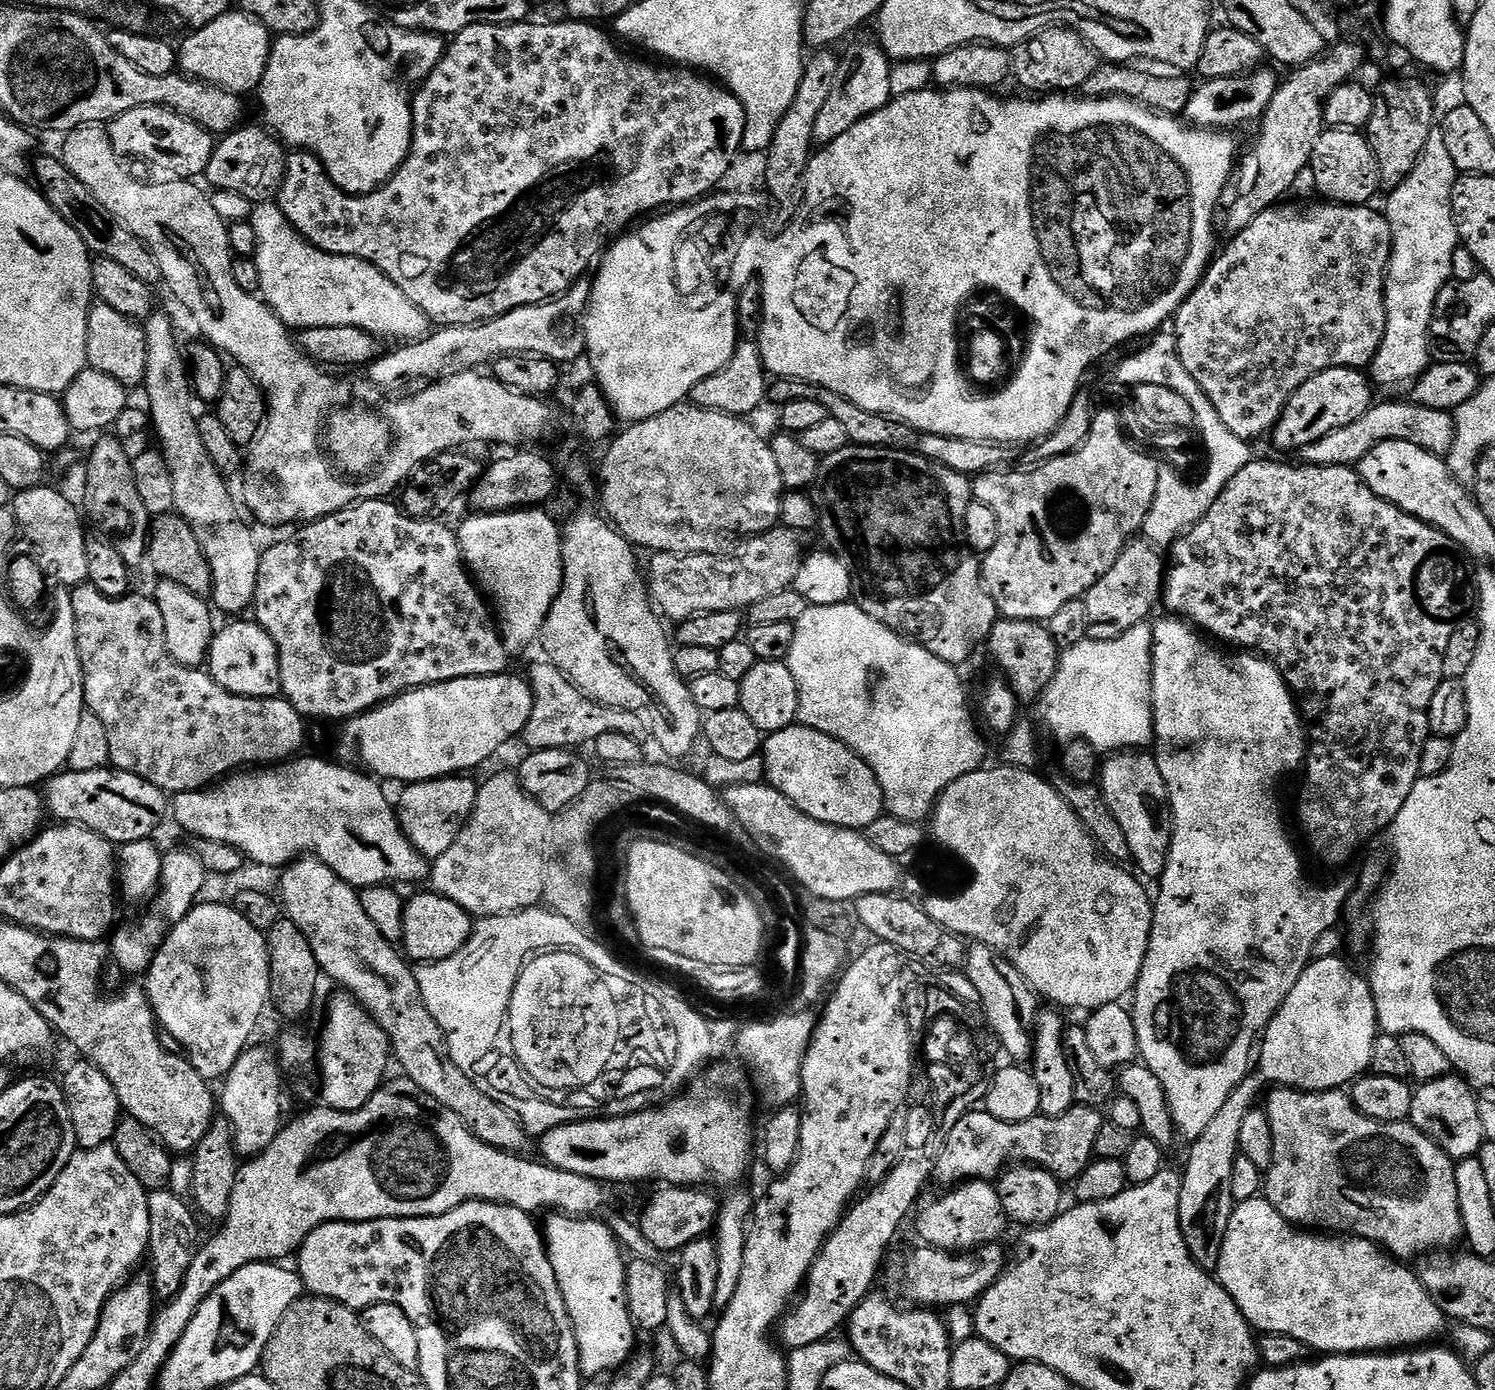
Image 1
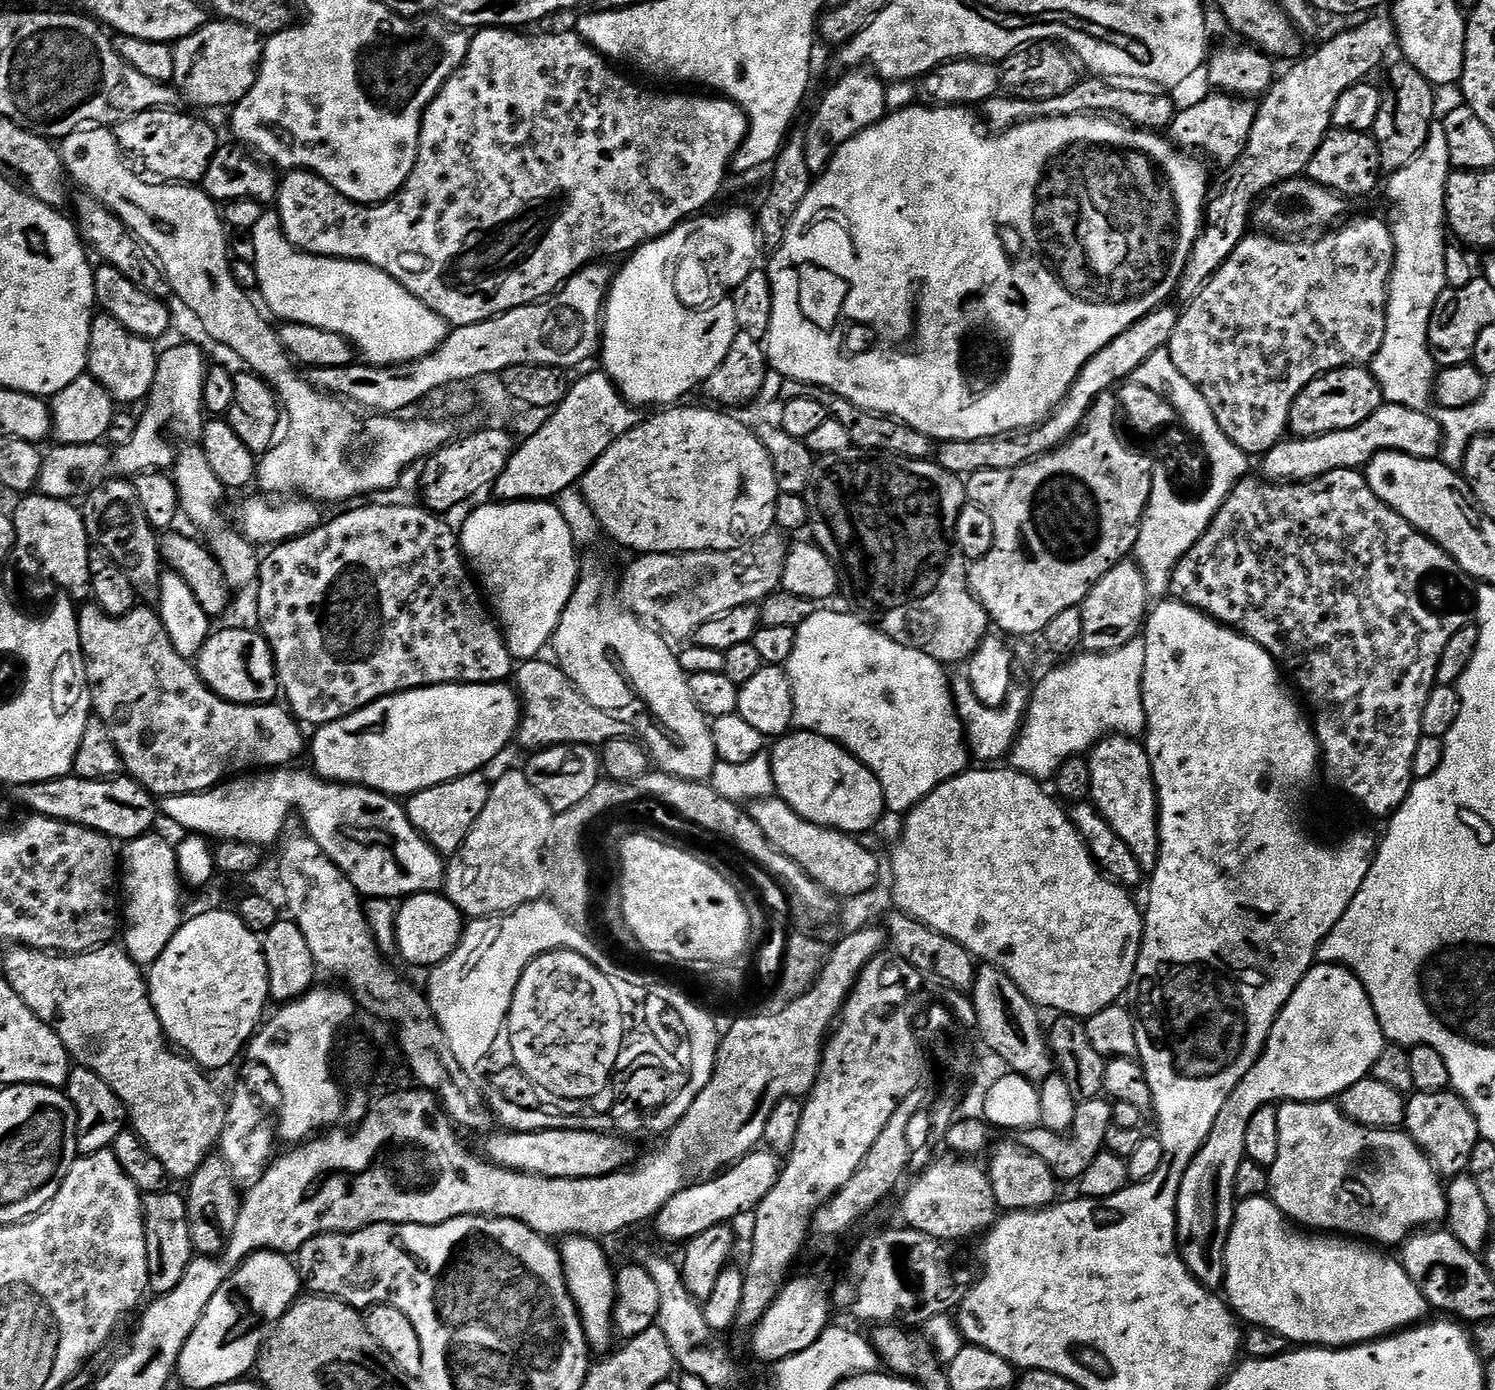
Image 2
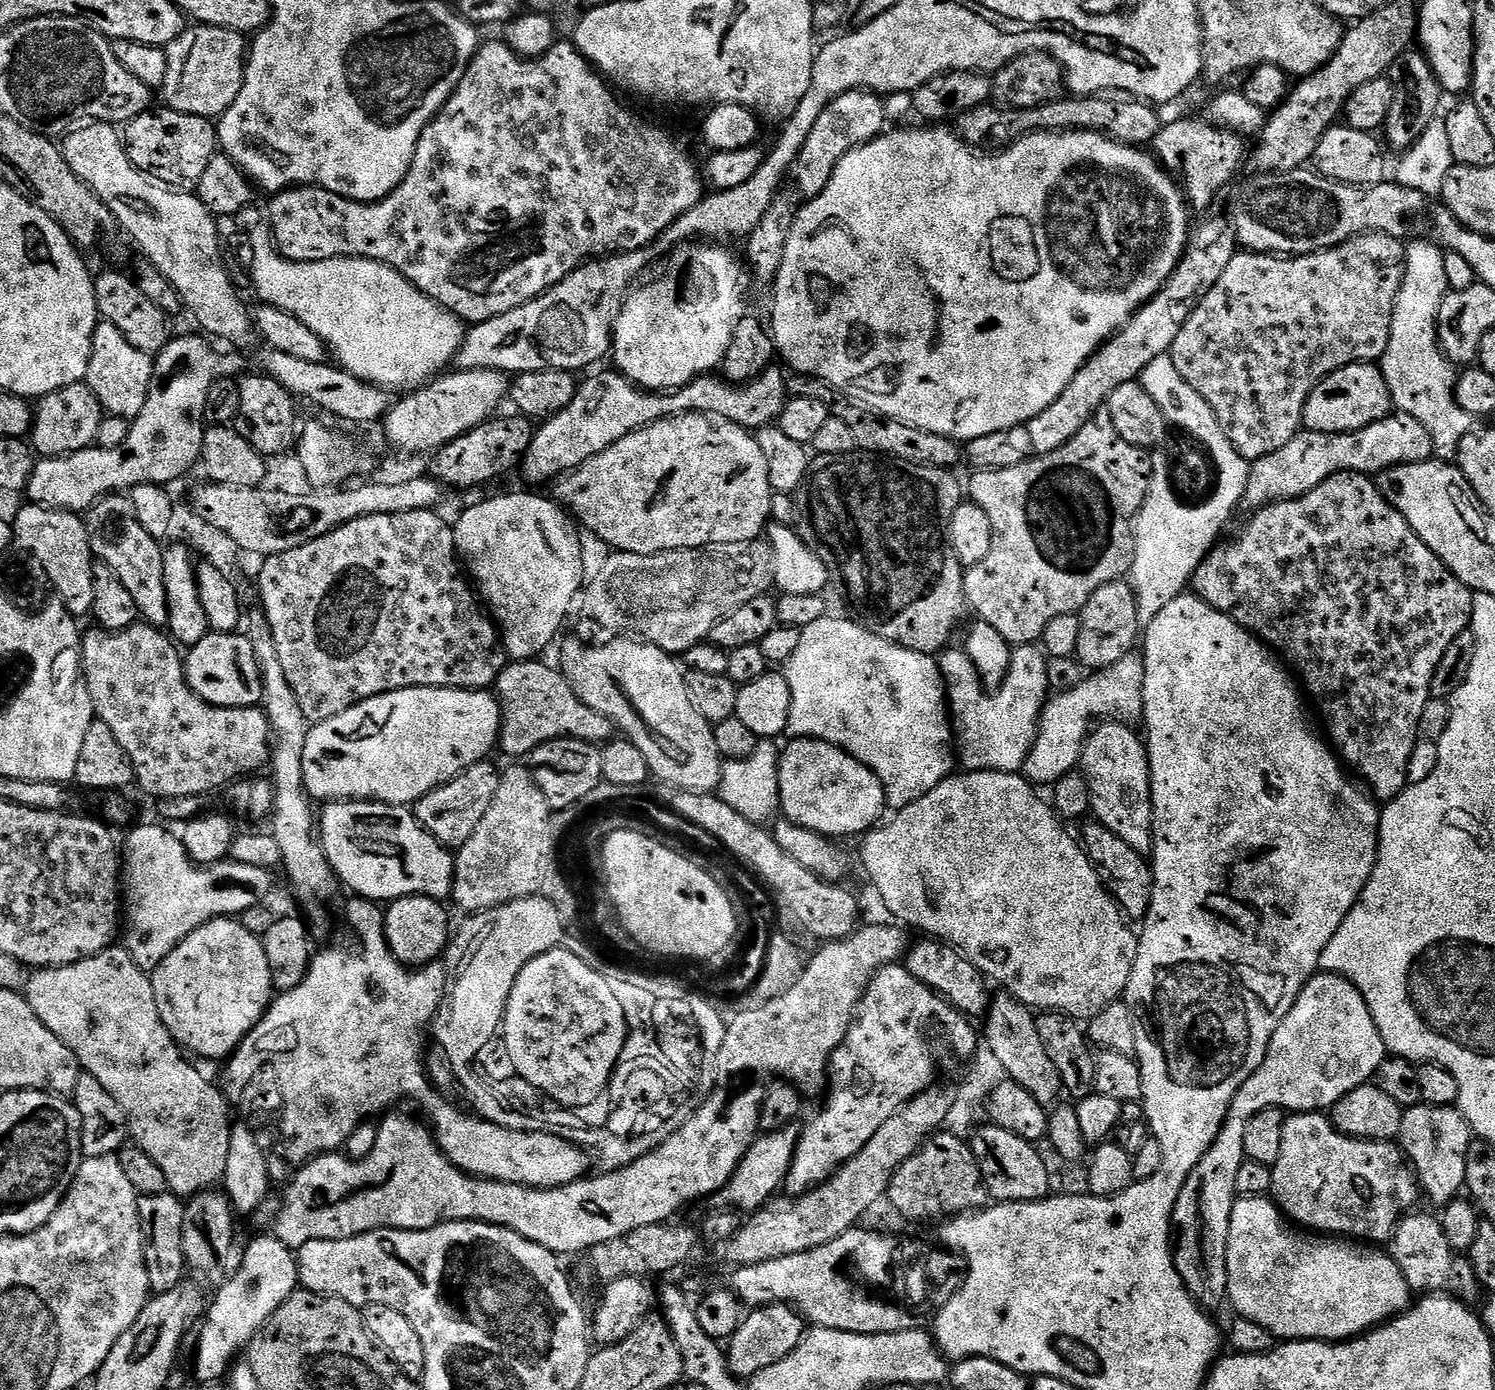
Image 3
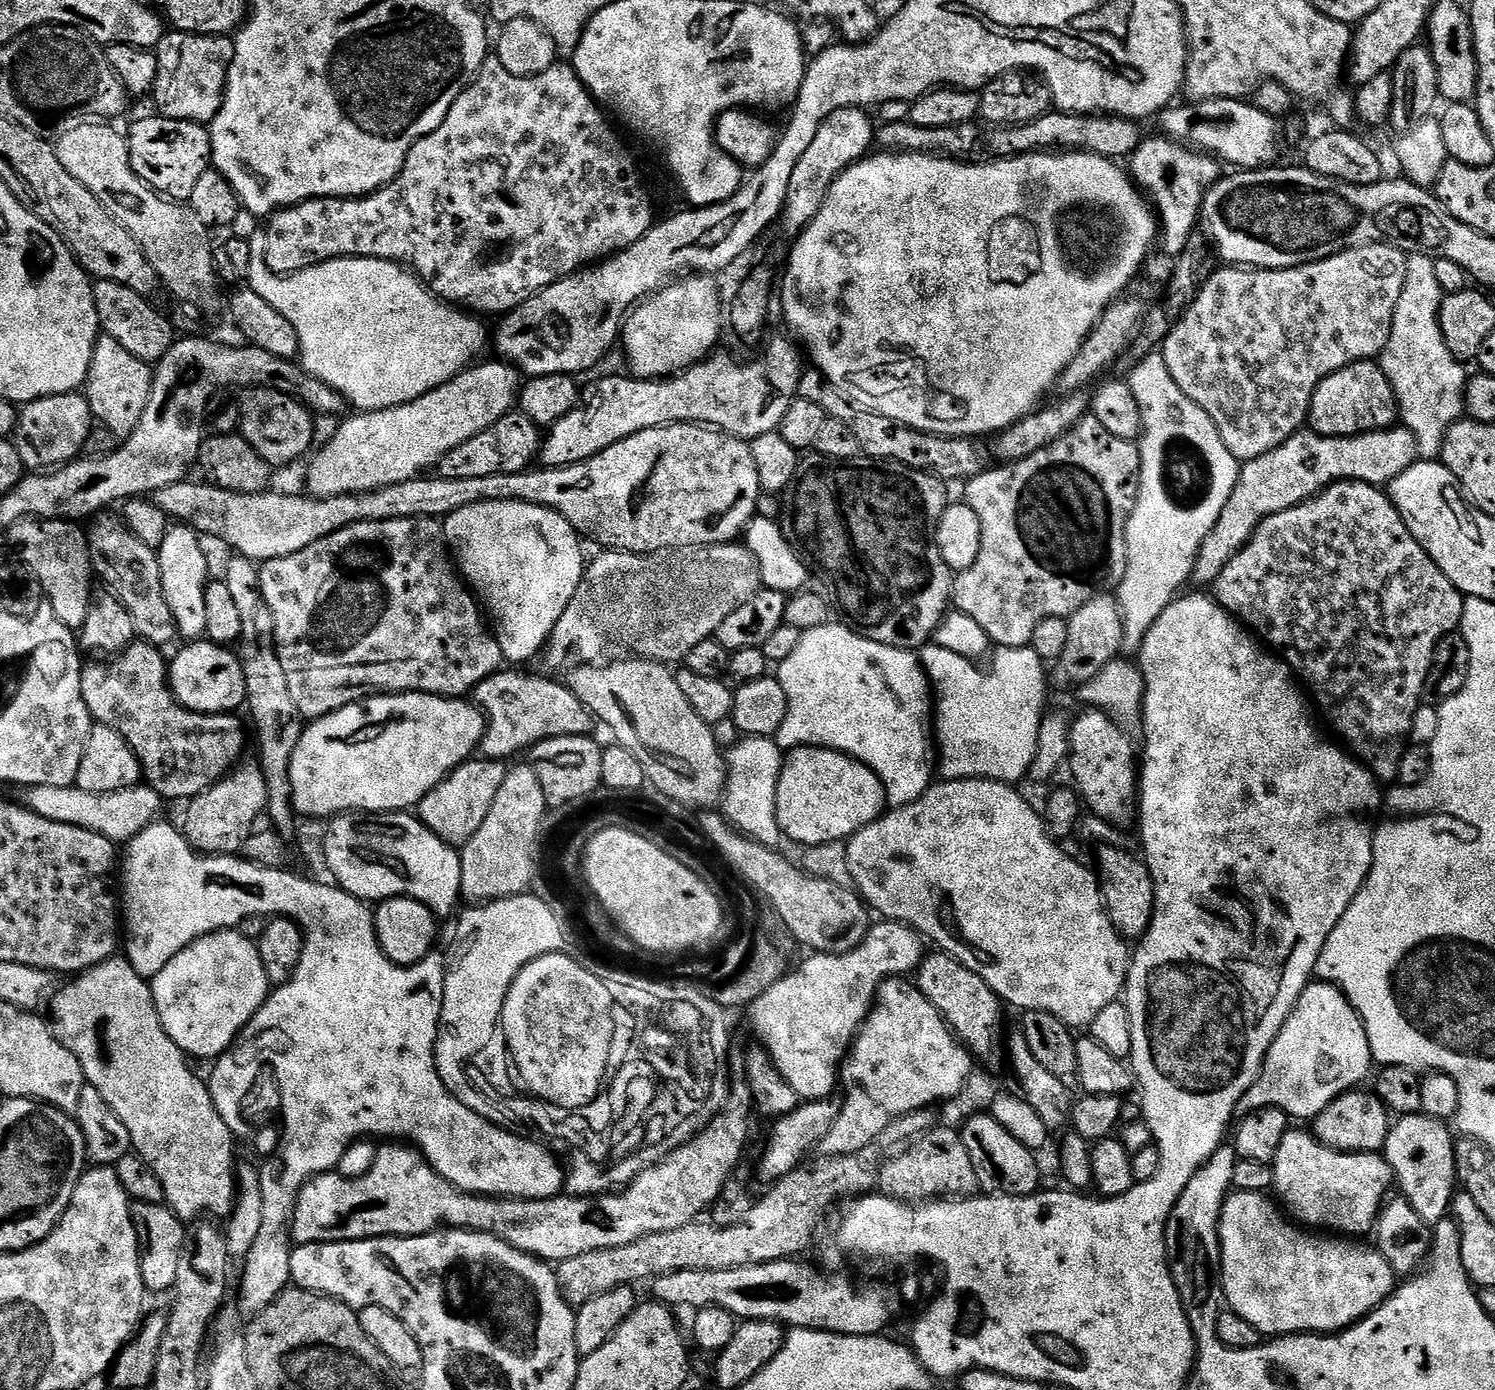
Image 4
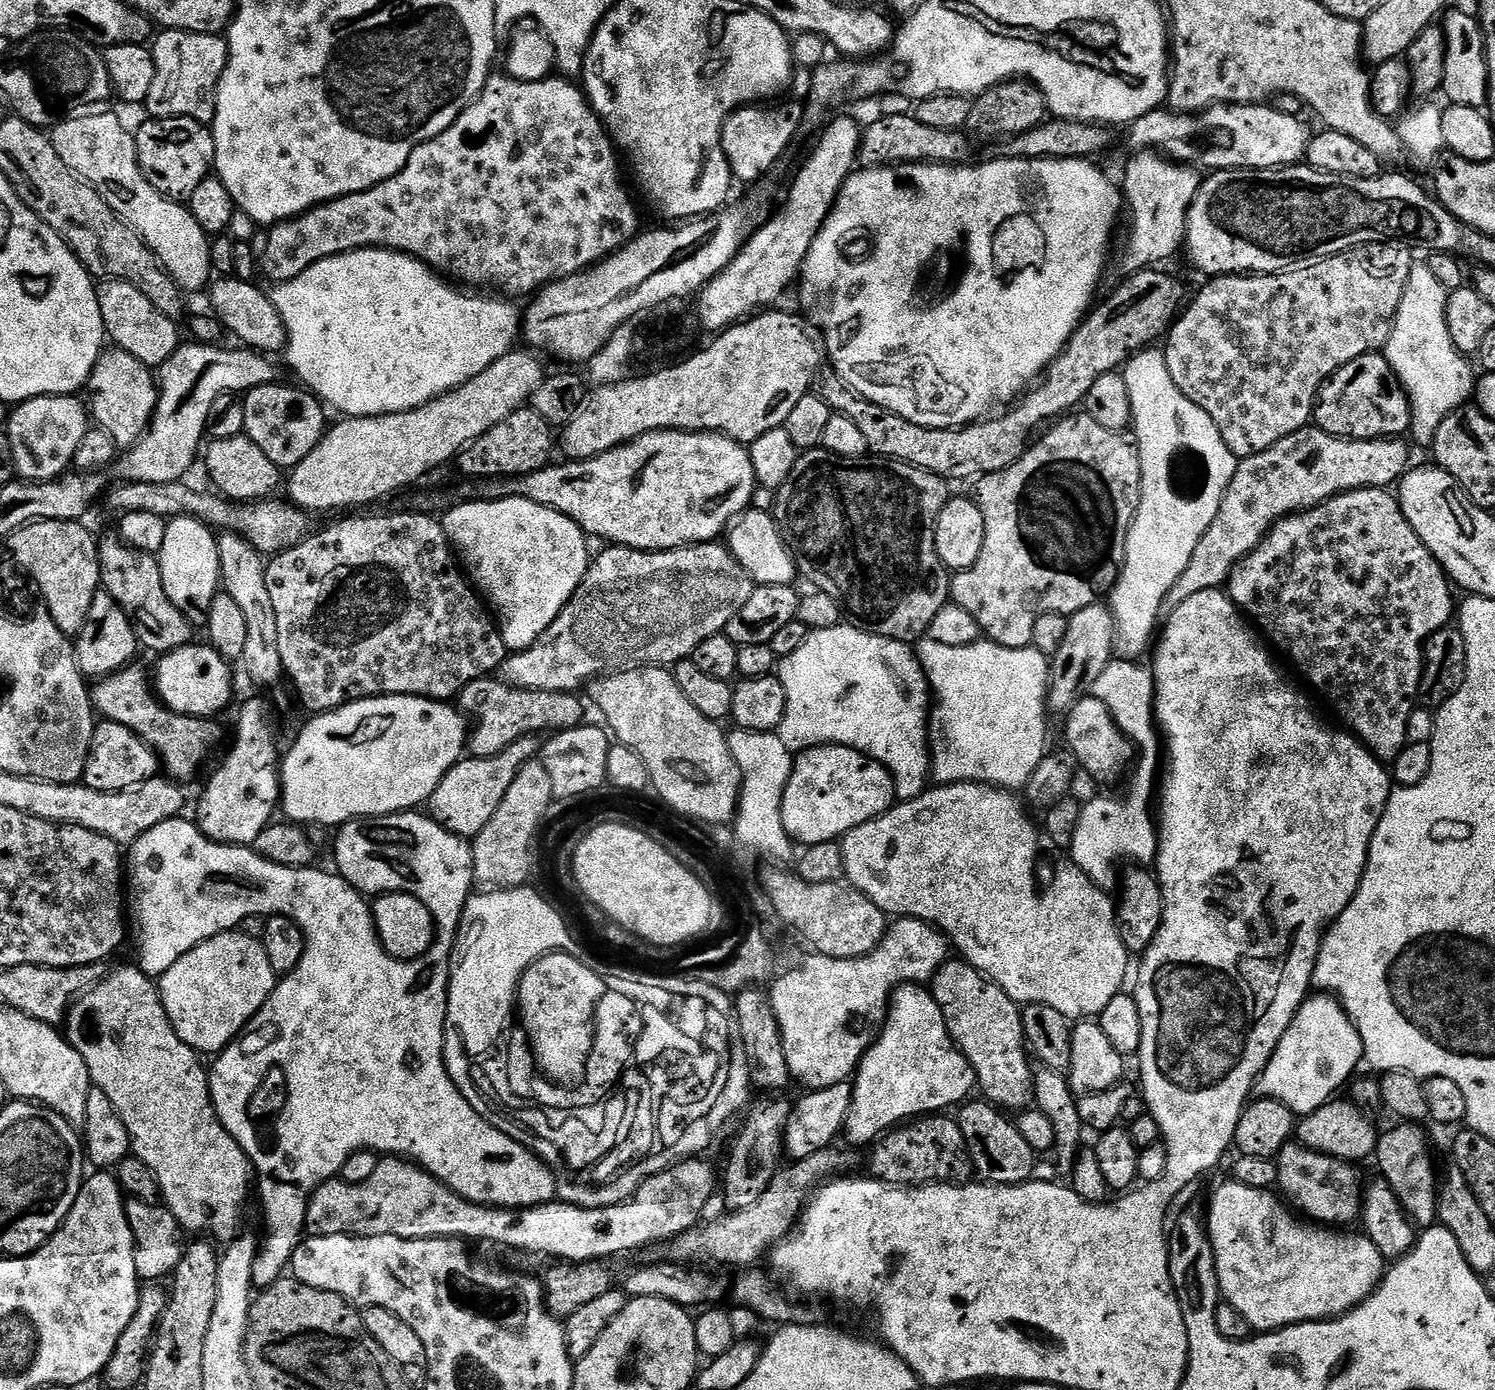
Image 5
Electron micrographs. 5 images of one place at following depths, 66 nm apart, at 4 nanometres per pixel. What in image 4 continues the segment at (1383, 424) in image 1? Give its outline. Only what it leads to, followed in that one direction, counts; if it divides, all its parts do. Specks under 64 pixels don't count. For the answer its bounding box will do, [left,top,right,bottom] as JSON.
[1191,426,1420,585]

